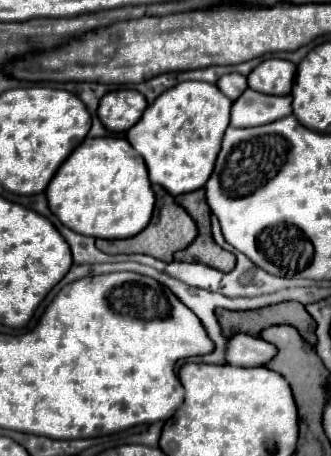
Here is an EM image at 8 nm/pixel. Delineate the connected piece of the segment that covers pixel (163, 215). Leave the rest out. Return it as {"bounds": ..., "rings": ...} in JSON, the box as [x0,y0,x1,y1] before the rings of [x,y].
{"bounds":[97,185,197,261],"rings":[[[153,185],[153,191],[155,191],[155,197],[159,199],[159,207],[151,219],[151,223],[135,237],[131,239],[115,239],[115,241],[107,241],[107,239],[97,239],[97,247],[105,253],[111,253],[111,255],[117,255],[117,253],[145,253],[145,255],[151,255],[155,259],[161,259],[161,261],[173,261],[173,253],[175,251],[181,251],[185,247],[189,247],[189,243],[193,243],[193,239],[197,237],[197,225],[195,221],[187,215],[185,209],[181,209],[175,199],[163,189],[163,187],[157,187]]]}

